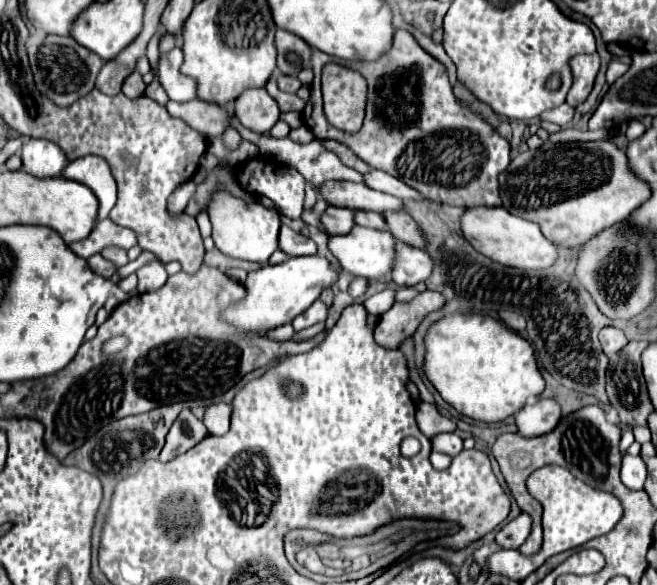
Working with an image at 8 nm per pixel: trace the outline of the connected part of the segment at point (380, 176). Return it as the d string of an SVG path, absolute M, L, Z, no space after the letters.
M372 169L372 171L364 173L364 185L372 187L376 191L400 197L400 199L424 199L416 189L408 187L404 181L388 175L388 173L380 171L380 169Z

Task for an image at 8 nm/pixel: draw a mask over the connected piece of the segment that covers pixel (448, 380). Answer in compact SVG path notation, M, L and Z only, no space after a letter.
M448 315L434 323L426 335L424 371L446 403L486 423L508 419L526 405L528 397L538 397L546 387L532 345L486 315Z

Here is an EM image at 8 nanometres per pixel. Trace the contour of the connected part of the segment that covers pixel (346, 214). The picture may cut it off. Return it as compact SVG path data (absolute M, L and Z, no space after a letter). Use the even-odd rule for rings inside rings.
M326 207L326 211L320 215L320 223L328 235L344 235L354 227L354 217L350 209Z

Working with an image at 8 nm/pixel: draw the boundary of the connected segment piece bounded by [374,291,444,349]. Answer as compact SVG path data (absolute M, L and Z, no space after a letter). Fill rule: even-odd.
M424 291L410 303L394 303L390 311L382 313L378 317L374 339L384 349L398 349L406 339L410 339L420 321L432 313L444 307L442 293Z

